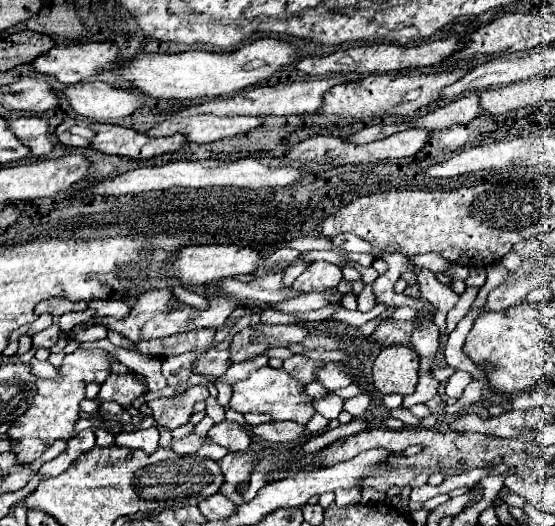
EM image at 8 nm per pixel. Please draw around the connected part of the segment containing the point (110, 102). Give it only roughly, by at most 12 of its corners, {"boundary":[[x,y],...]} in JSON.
{"boundary":[[80,82],[62,92],[68,106],[94,122],[130,116],[140,92]]}

